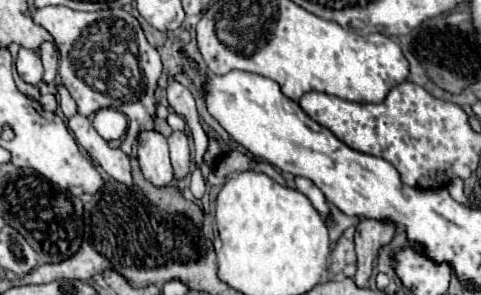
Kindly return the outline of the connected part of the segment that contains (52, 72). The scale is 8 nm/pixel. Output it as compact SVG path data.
M53 43L41 45L41 61L43 61L43 67L45 67L43 81L51 83L57 77L57 63L59 63L59 55L57 55L57 49L55 49Z

